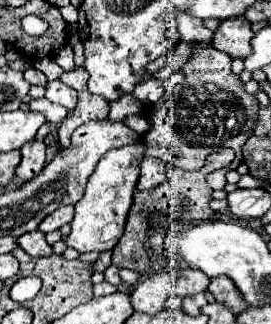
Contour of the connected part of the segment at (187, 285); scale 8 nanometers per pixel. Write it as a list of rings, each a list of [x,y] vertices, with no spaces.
[[[185,268],[177,272],[177,294],[181,298],[185,296],[195,296],[199,292],[207,292],[209,290],[209,276],[203,276],[203,272],[193,270],[193,268]]]

